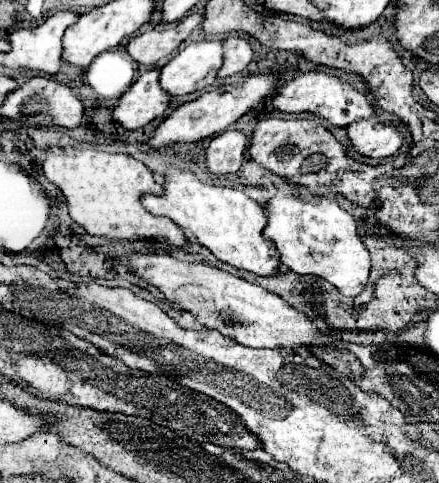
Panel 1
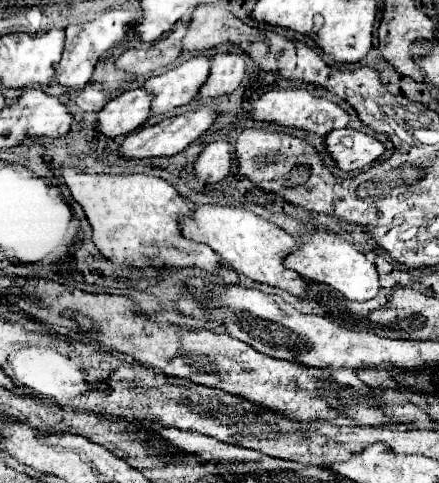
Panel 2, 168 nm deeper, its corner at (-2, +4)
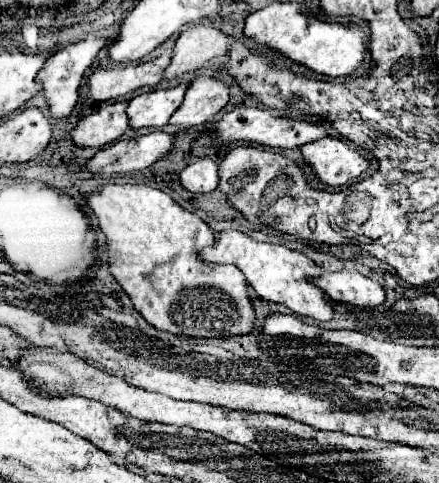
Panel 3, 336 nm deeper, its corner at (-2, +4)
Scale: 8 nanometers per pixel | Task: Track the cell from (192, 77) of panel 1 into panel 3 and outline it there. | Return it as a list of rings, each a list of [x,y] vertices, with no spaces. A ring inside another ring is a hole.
[[[181,82],[167,90],[151,90],[135,96],[129,102],[127,116],[131,120],[131,128],[161,128],[169,122],[173,112],[181,106],[185,90],[189,82]]]

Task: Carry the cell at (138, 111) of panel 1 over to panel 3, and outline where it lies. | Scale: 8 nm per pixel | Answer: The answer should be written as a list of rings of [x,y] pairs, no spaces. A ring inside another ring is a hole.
[[[111,102],[85,116],[71,132],[73,142],[77,146],[101,148],[121,138],[121,134],[129,130],[129,118],[125,112],[127,104],[129,102]]]

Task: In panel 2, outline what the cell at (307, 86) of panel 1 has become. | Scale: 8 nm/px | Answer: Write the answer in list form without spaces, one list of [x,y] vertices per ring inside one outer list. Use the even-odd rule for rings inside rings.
[[[287,88],[287,90],[269,90],[265,92],[259,100],[253,102],[251,110],[249,110],[249,118],[257,120],[257,122],[273,122],[277,126],[285,126],[285,128],[299,128],[299,130],[307,130],[309,134],[319,134],[319,136],[327,136],[329,132],[337,130],[337,128],[345,128],[349,122],[349,112],[341,110],[337,104],[329,102],[327,98],[315,98],[313,92],[305,90],[305,88]]]

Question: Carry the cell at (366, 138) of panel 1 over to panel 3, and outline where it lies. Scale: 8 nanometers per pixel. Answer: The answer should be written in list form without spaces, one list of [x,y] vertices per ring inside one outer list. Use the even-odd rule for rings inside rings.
[[[321,138],[301,146],[303,158],[313,166],[317,178],[329,186],[343,186],[369,168],[369,160],[341,138]]]

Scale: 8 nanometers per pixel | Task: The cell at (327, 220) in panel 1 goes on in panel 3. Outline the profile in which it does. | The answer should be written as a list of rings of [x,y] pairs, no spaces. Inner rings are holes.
[[[341,268],[341,270],[325,270],[321,276],[317,276],[315,286],[327,292],[333,300],[359,306],[359,308],[371,308],[379,306],[385,300],[385,290],[379,282],[373,278],[363,276],[355,268]]]

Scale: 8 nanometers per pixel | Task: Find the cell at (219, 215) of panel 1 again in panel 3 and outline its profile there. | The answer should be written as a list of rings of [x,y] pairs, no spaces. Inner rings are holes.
[[[223,230],[215,234],[213,246],[201,250],[201,258],[217,264],[235,264],[245,274],[247,282],[253,286],[257,296],[285,304],[295,314],[311,316],[315,320],[331,320],[333,316],[325,294],[311,282],[311,278],[321,274],[321,268],[299,250],[291,250],[283,244],[257,242],[239,230]]]

